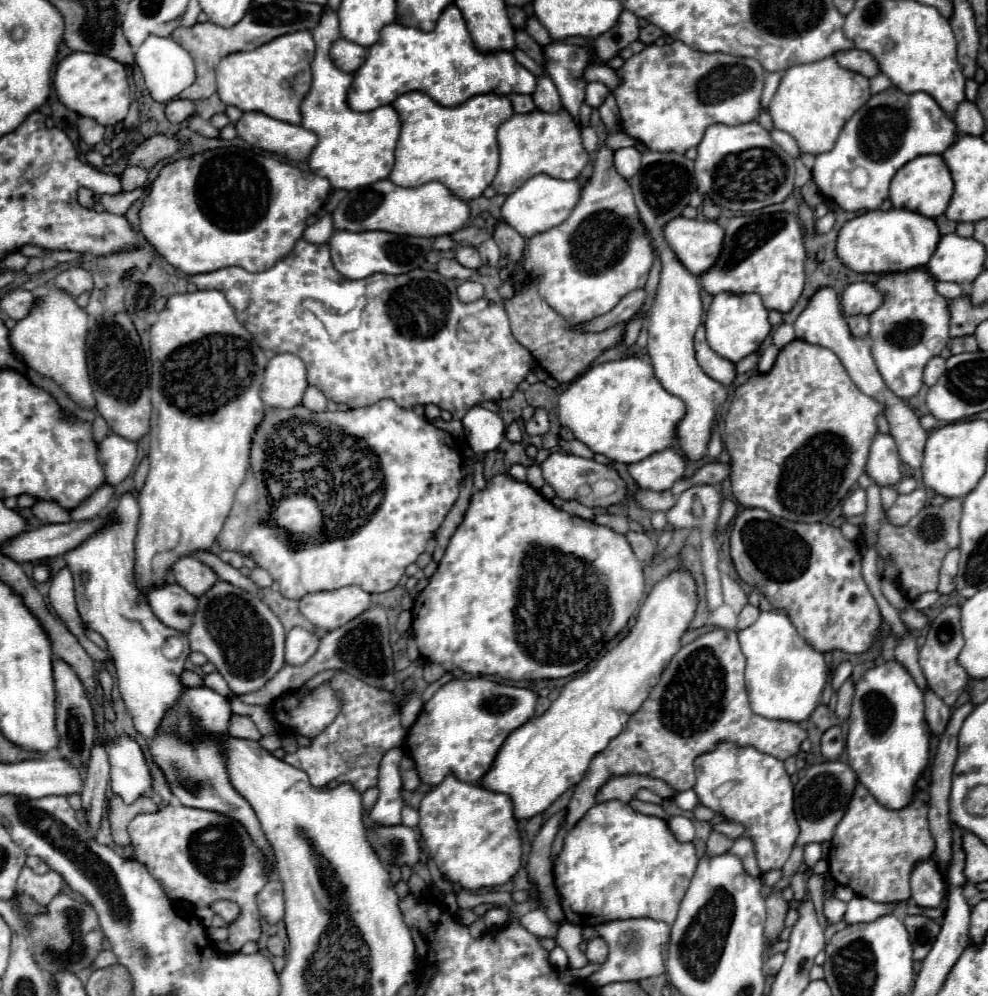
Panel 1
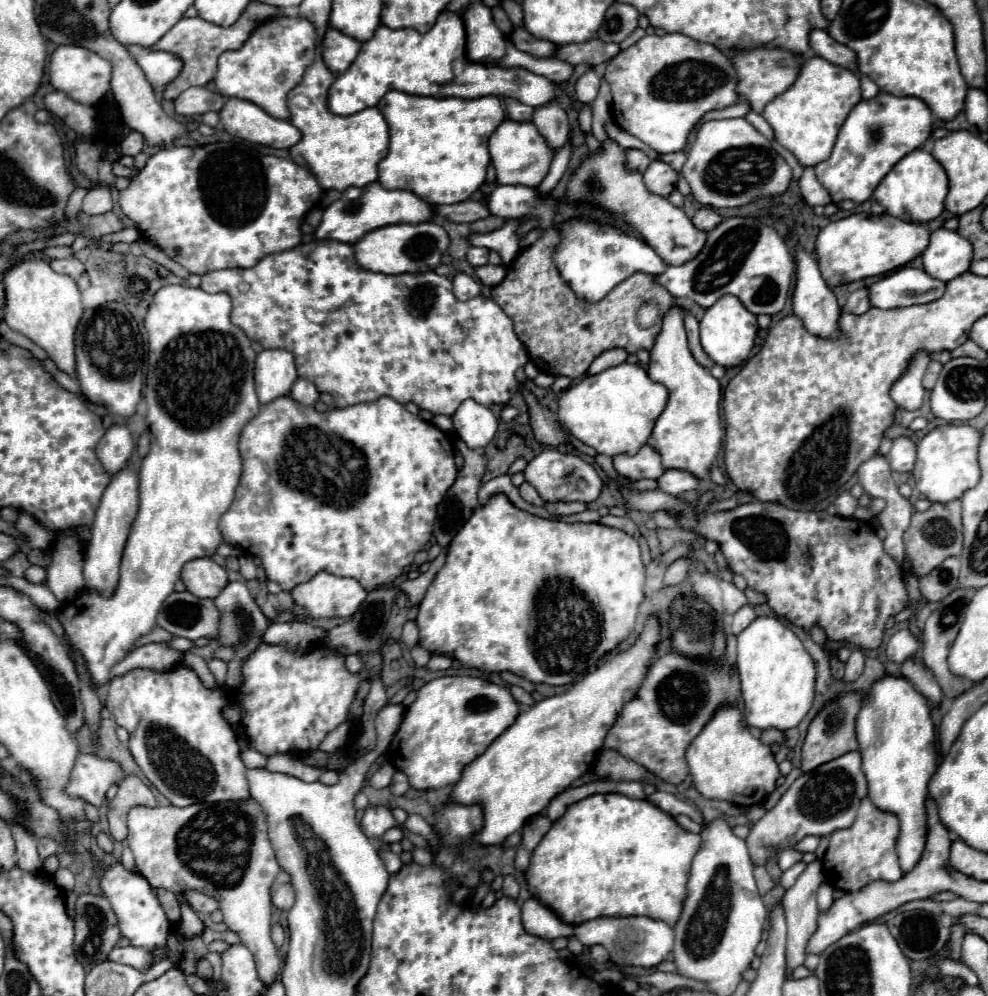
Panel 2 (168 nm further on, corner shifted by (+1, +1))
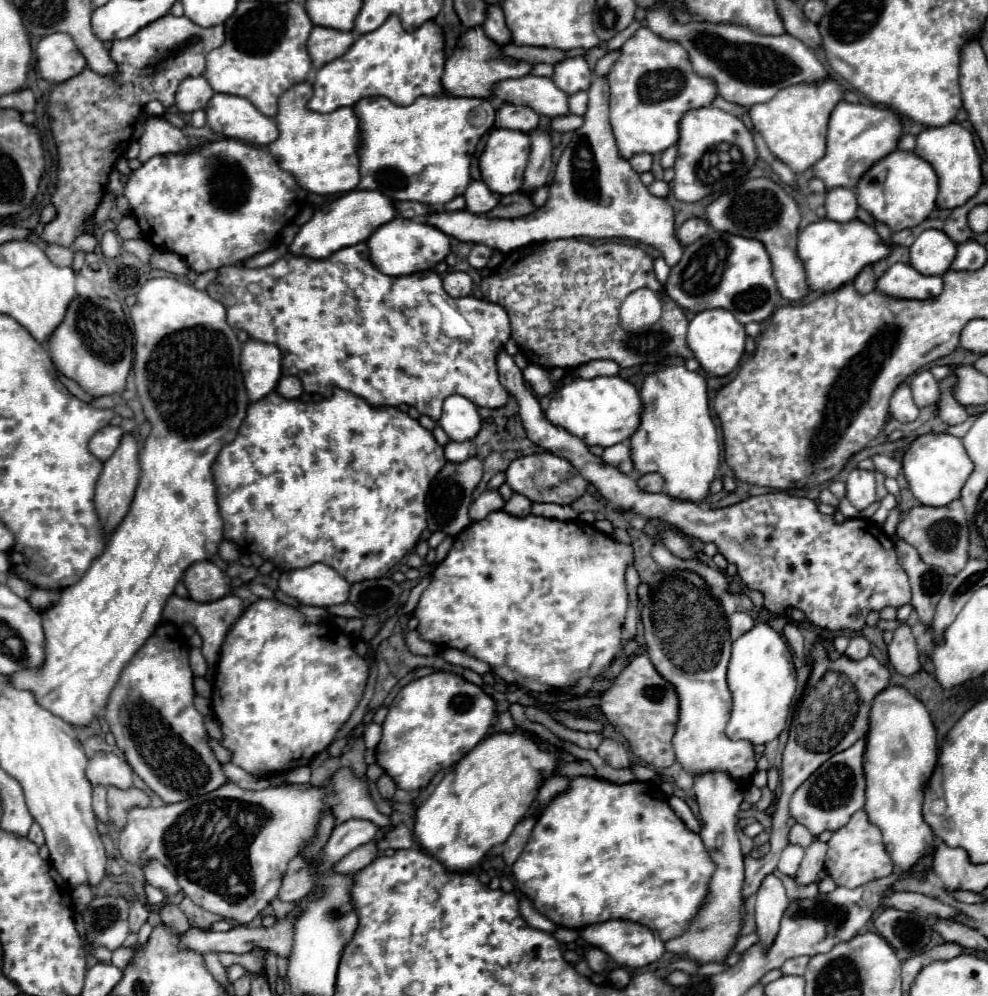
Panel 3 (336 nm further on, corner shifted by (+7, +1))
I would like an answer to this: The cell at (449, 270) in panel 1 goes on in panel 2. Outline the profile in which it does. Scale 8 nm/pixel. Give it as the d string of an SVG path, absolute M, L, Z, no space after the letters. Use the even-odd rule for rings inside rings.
M482 265L482 267L476 267L476 277L488 285L488 287L494 287L498 285L502 279L504 279L504 273L506 273L506 267L502 265Z

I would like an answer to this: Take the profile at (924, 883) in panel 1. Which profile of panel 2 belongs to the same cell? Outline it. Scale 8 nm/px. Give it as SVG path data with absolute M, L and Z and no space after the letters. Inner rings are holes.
M886 675L872 685L872 693L868 693L868 701L864 701L856 717L856 737L870 801L880 811L894 813L900 821L896 853L902 871L908 873L920 861L926 845L926 787L938 767L934 723L926 697L908 679Z

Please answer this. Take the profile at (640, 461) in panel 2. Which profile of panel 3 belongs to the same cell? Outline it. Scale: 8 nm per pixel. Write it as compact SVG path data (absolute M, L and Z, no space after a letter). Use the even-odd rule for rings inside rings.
M618 443L618 445L612 445L612 447L606 447L604 453L602 453L602 459L620 469L622 473L626 475L632 475L630 473L630 445L628 443Z

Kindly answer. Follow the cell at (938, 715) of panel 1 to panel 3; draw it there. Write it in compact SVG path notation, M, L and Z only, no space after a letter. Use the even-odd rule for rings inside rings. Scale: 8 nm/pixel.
M902 623L894 631L894 639L888 645L888 657L890 657L890 665L900 675L912 677L912 675L922 671L922 665L920 665L920 659L918 659L918 647L916 647L914 635L912 635L912 631L906 623Z

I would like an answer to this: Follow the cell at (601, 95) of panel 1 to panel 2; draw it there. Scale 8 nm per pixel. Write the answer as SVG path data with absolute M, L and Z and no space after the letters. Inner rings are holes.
M588 69L578 81L576 81L576 99L582 103L592 103L598 95L598 87L600 87L600 79L598 75Z

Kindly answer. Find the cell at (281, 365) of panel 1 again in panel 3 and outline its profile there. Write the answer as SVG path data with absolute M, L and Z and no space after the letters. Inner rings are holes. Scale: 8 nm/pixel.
M248 341L242 347L240 369L244 375L244 385L248 399L260 401L268 393L272 393L282 377L282 355L276 345Z

